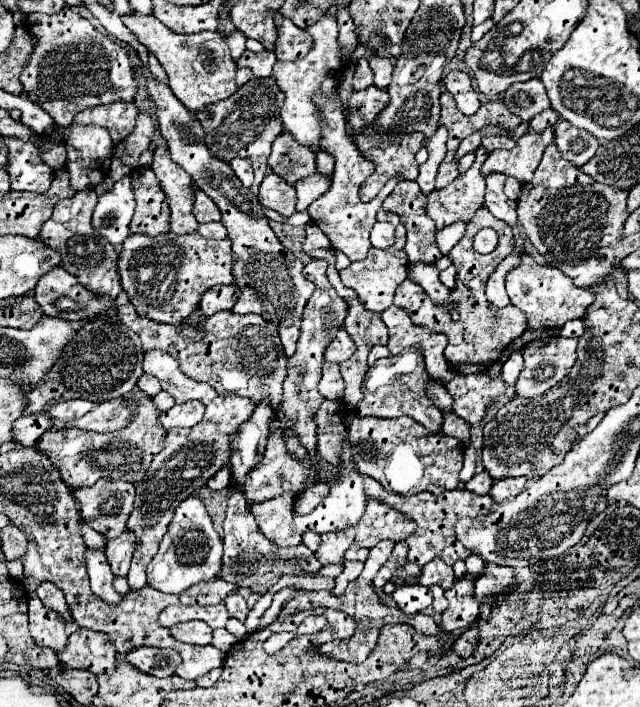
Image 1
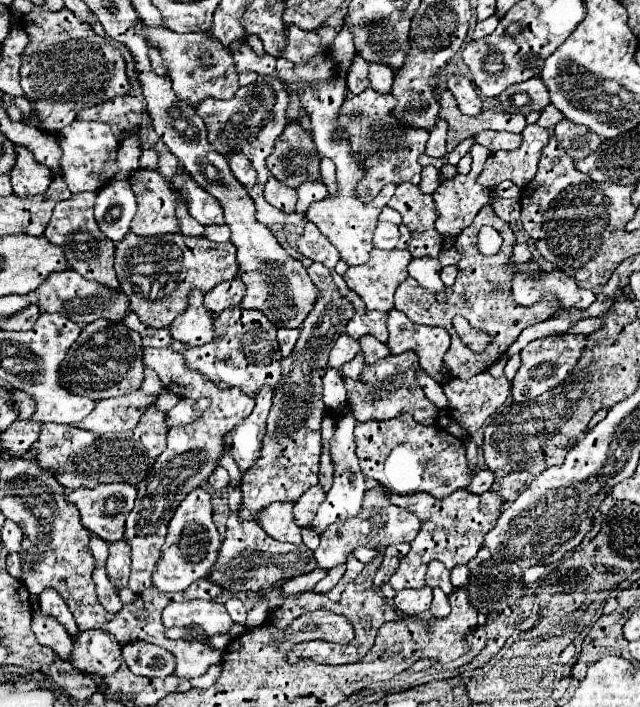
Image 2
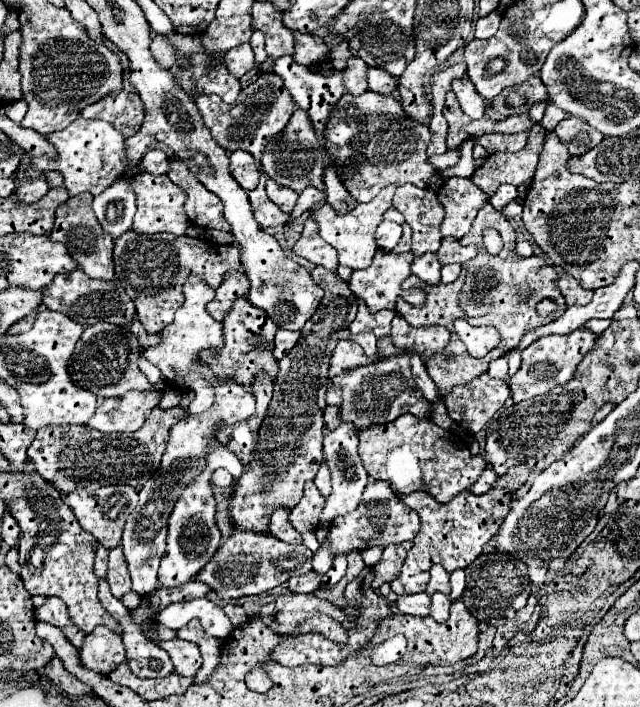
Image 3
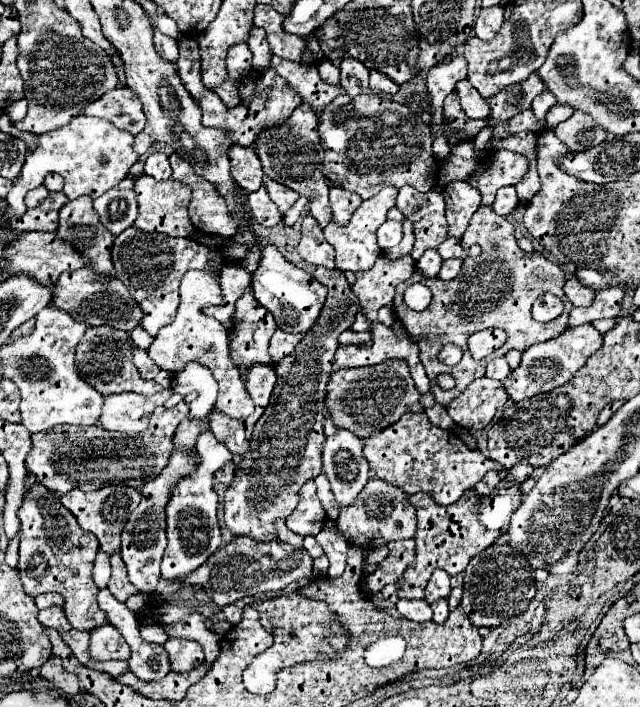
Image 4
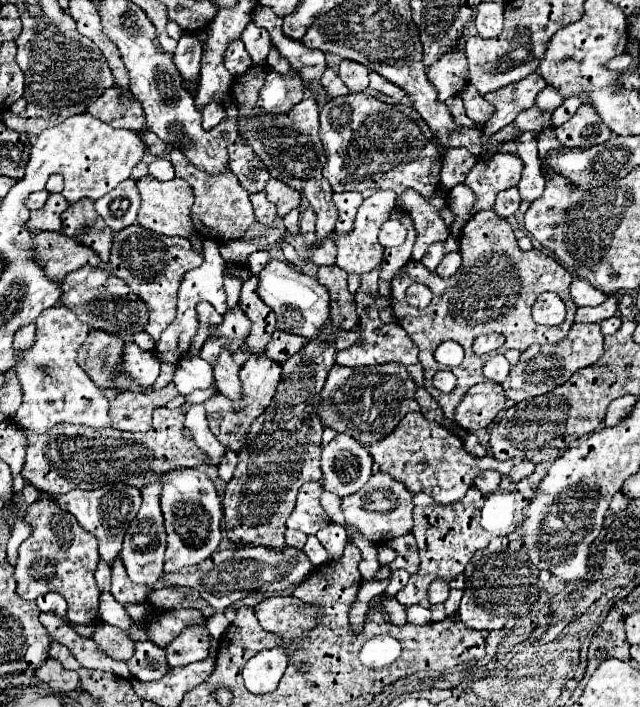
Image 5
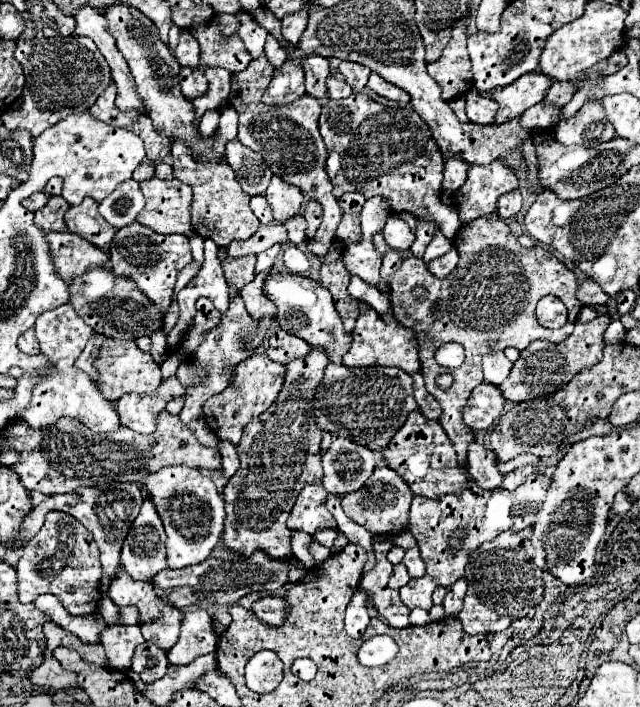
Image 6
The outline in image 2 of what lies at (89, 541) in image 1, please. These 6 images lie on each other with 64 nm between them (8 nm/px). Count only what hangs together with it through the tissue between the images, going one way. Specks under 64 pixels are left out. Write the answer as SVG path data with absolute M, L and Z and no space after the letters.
M90 534L90 552L98 564L104 564L108 558L108 542L98 538L96 534Z

